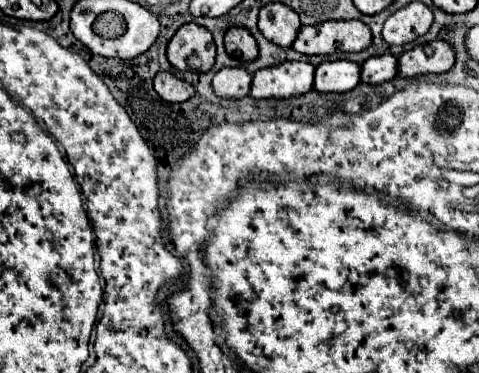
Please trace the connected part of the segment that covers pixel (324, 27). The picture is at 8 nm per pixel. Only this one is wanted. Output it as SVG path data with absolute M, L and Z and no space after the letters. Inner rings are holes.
M328 20L316 26L302 26L292 48L306 56L334 52L362 52L372 44L372 32L360 20Z

